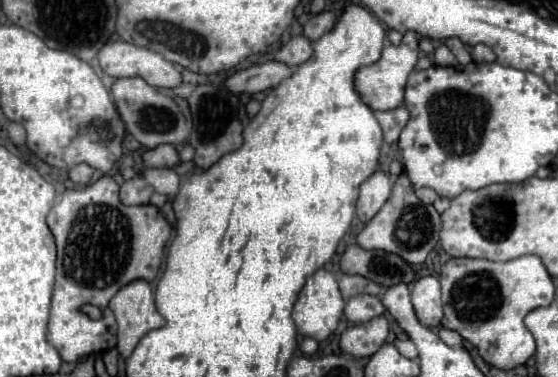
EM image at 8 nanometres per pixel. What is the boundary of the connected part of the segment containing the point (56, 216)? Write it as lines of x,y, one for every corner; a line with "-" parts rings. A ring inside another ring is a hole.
109,175
87,187
65,191
51,209
47,225
57,241
57,277
47,341
59,351
63,361
79,361
91,353
113,349
117,343
117,321
107,305
131,281
143,279
149,283
157,277
171,225
155,205
125,207
119,201
119,185
-
87,303
97,305
103,317
91,319
81,313
81,307

